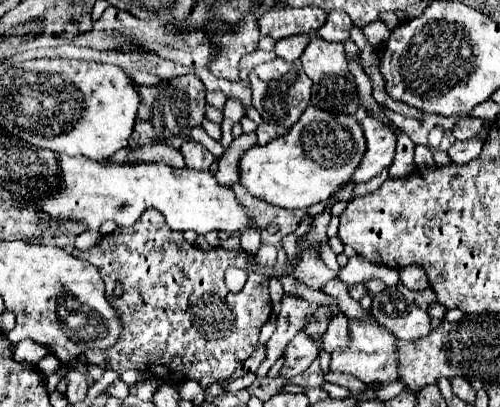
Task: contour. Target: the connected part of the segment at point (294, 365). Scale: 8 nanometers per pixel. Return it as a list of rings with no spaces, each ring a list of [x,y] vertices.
[[[299,330],[299,334],[285,348],[285,354],[283,354],[285,364],[281,368],[281,376],[293,378],[293,376],[305,372],[317,356],[319,356],[317,340],[311,338],[309,334],[305,334],[305,330]]]

